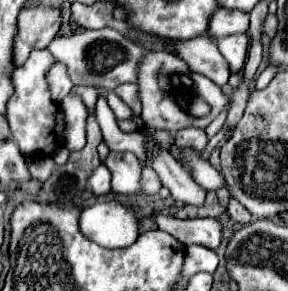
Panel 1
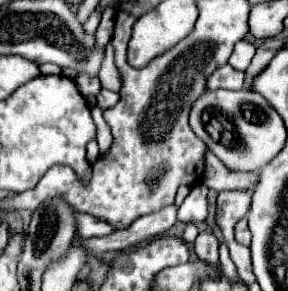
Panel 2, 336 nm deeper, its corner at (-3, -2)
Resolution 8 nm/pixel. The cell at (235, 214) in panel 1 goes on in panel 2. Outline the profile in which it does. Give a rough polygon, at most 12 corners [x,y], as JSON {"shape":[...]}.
{"shape":[[242,217],[236,223],[236,241],[250,243],[248,219]]}

